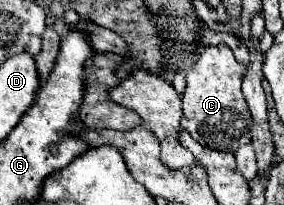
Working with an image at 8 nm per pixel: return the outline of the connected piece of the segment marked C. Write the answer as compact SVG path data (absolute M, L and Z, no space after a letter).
M225 43L215 47L205 47L197 65L187 69L187 87L183 93L183 117L181 127L191 133L191 137L211 149L235 153L241 145L251 143L251 113L241 93L241 81L245 75L245 65L241 65Z

